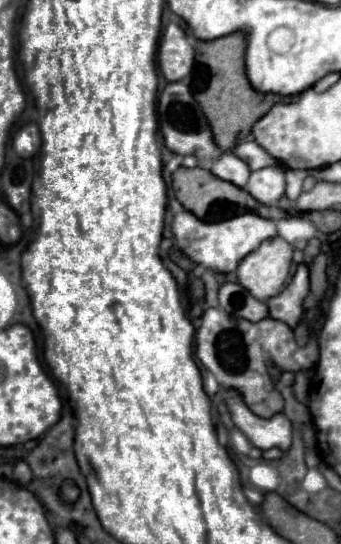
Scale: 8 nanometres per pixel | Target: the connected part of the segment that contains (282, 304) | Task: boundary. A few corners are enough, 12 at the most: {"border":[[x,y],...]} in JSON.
{"border":[[308,267],[290,285],[266,301],[270,317],[296,327],[310,289]]}

